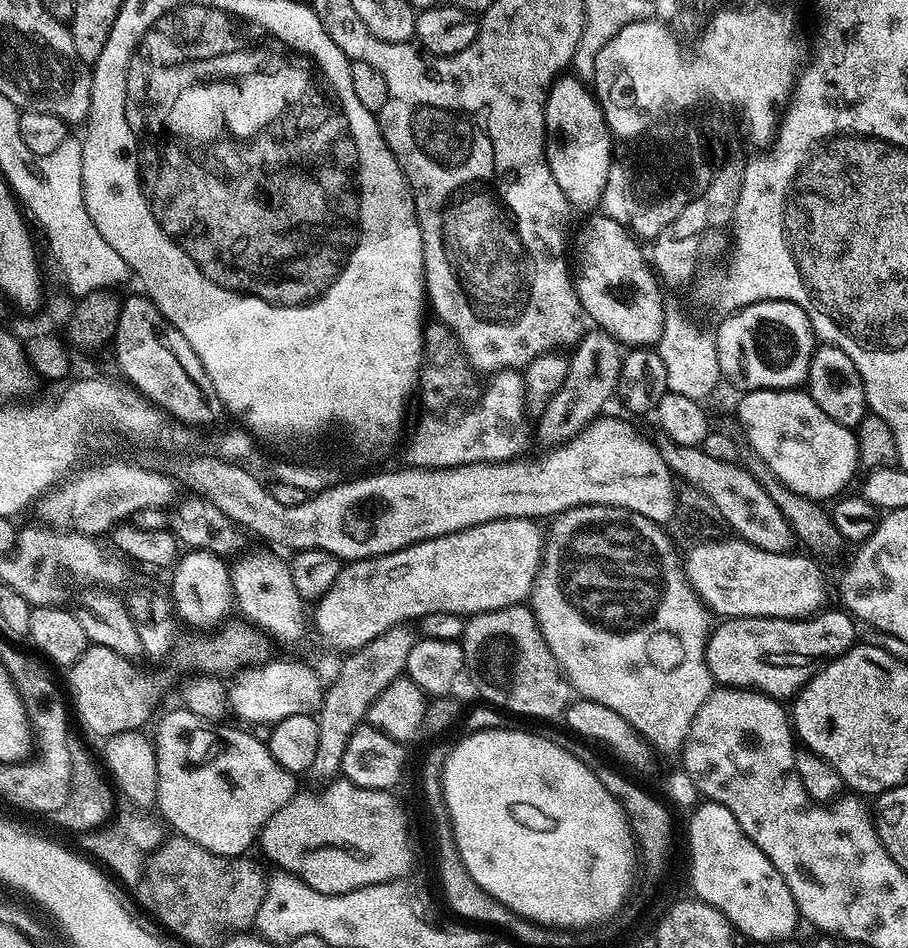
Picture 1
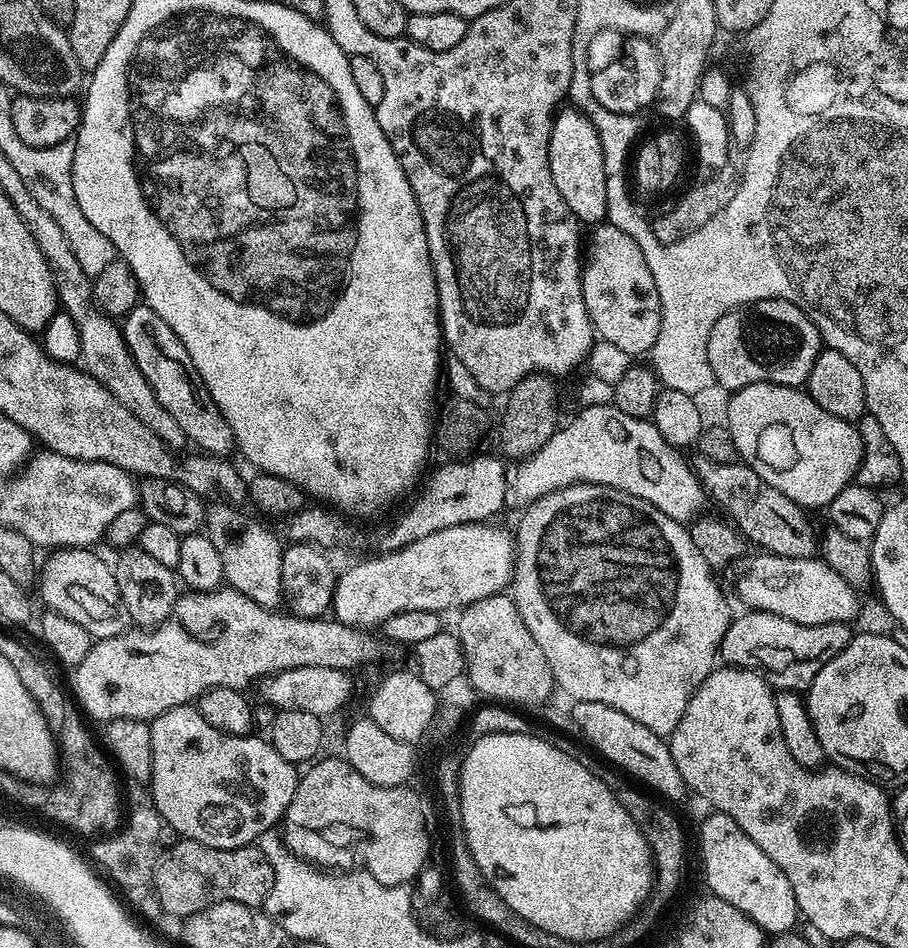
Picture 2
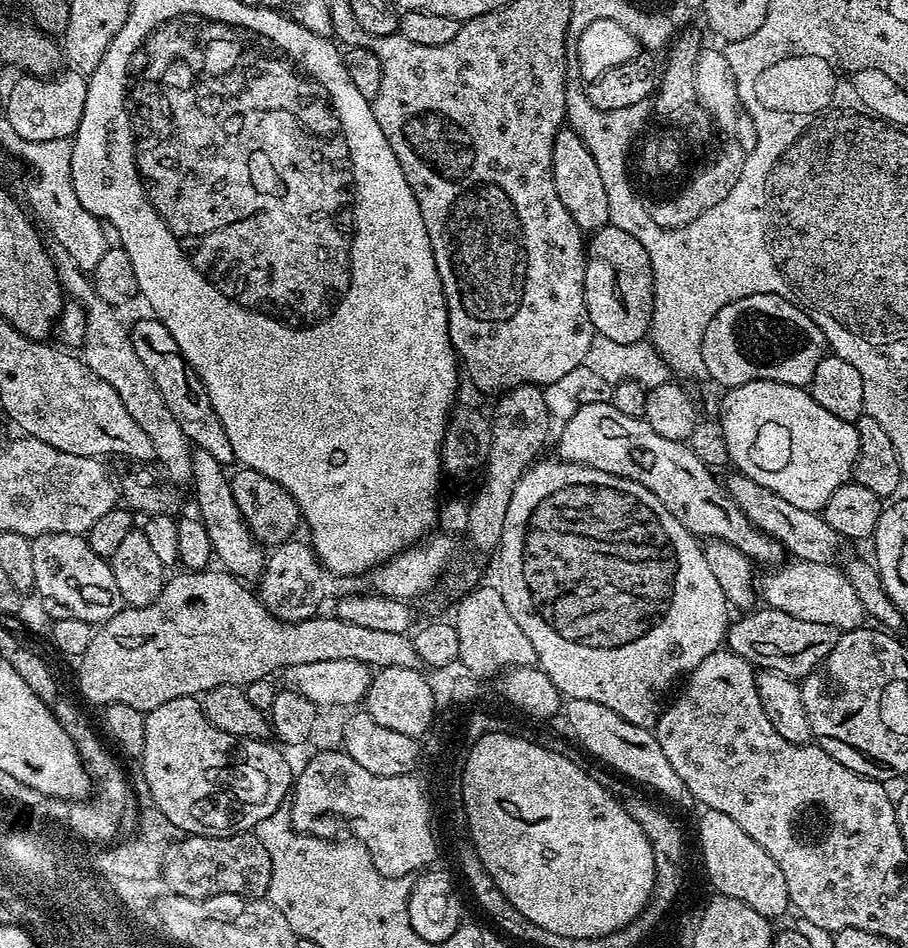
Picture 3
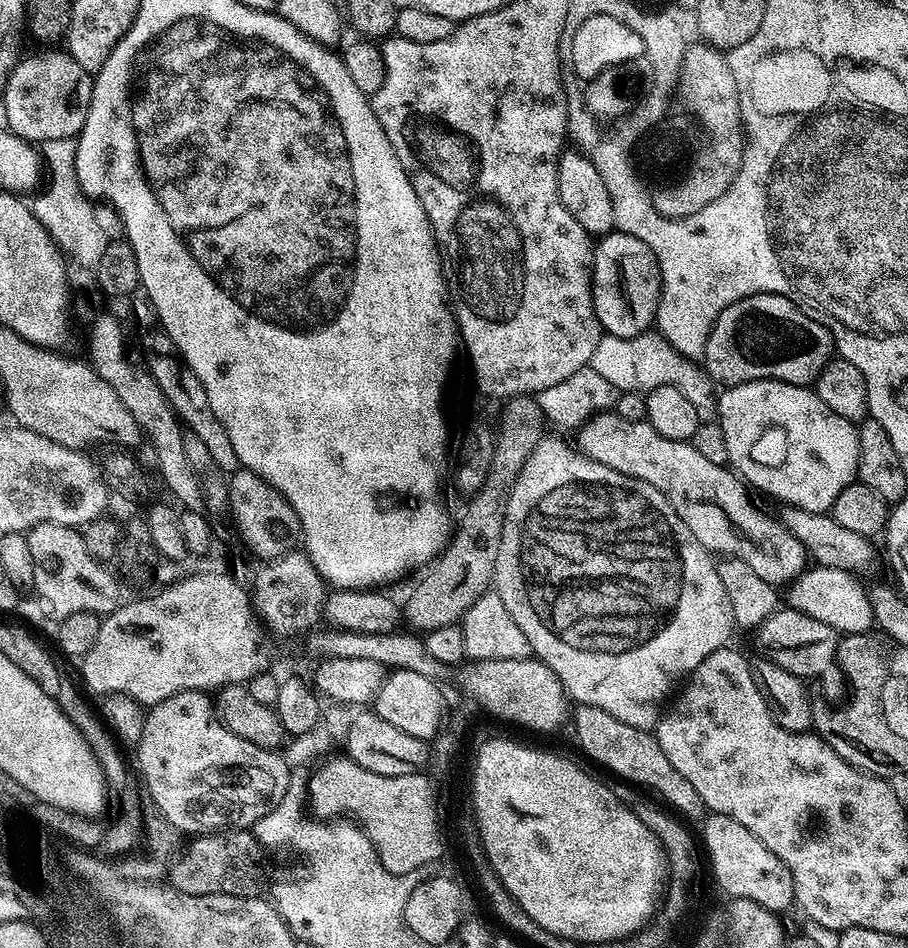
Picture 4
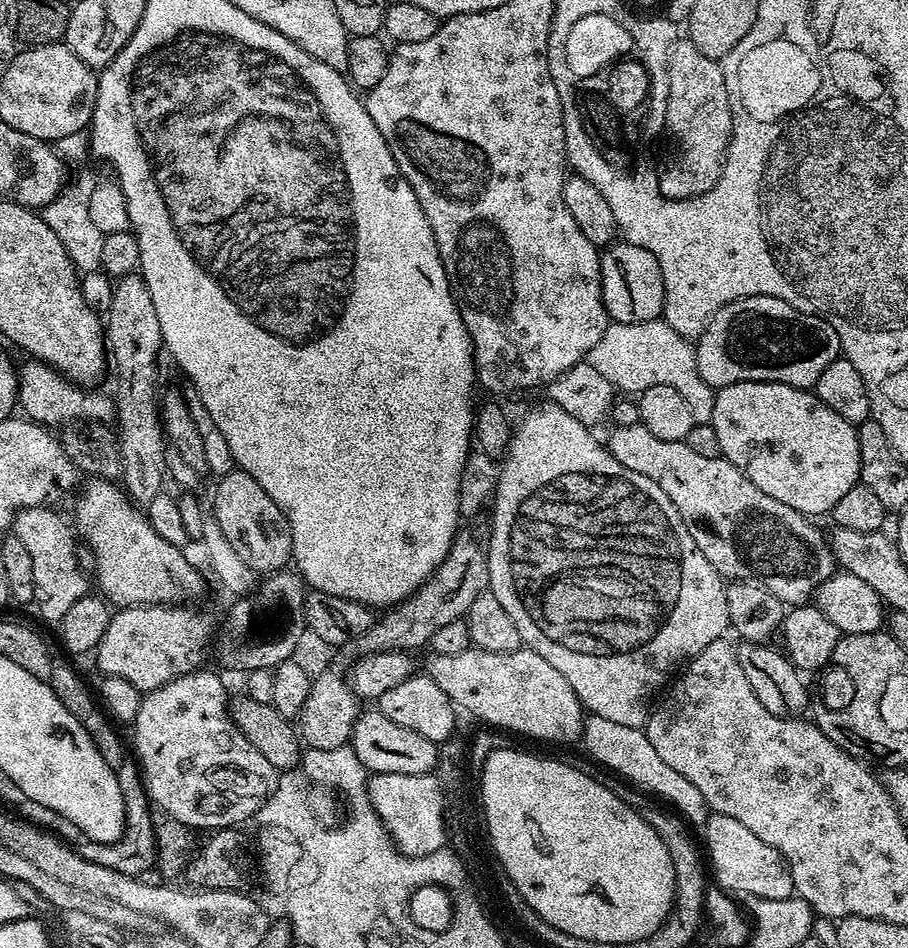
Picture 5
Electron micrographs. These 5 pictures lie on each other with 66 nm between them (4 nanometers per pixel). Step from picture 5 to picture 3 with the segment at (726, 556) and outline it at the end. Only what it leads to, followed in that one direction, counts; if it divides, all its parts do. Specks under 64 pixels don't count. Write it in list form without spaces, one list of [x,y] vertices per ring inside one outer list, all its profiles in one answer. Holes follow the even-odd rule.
[[[611,402],[582,406],[573,417],[563,421],[561,428],[564,429],[560,432],[559,459],[606,470],[606,474],[630,478],[646,486],[693,536],[736,546],[757,565],[776,566],[786,556],[786,549],[779,541],[755,528],[750,518],[746,518],[722,480],[716,477],[719,475],[706,467],[687,443],[662,438],[644,419],[622,414]]]

